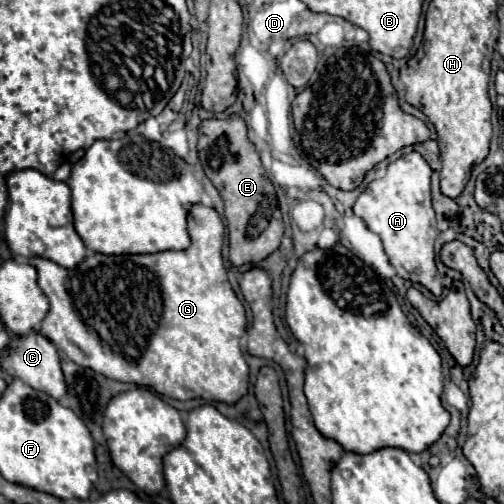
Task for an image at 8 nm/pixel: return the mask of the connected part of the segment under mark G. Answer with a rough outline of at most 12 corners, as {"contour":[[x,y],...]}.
{"contour":[[222,218],[186,250],[32,258],[40,332],[168,398],[248,390]]}

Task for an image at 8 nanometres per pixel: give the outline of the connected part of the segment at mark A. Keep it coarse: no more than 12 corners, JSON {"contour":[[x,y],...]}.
{"contour":[[410,152],[354,204],[396,274],[442,294],[432,168]]}

